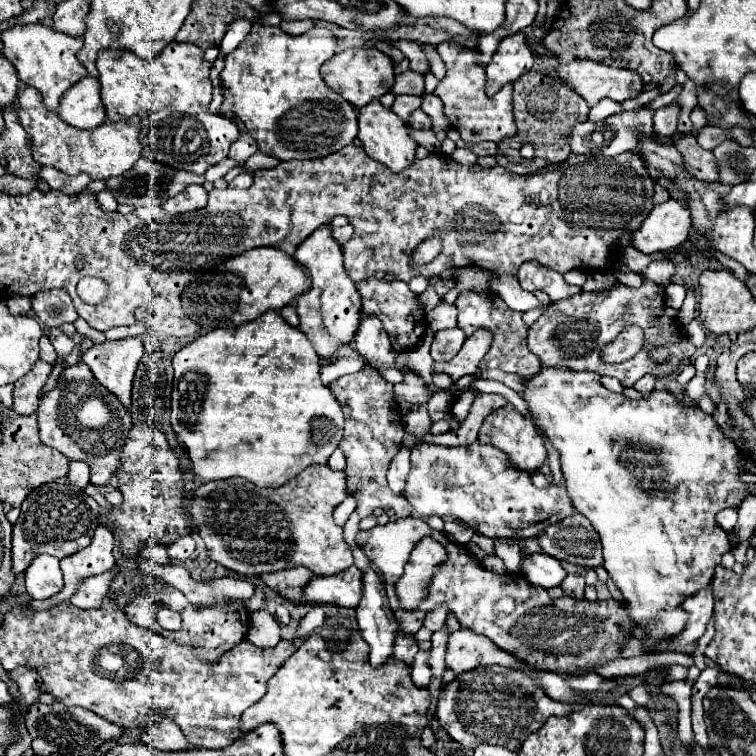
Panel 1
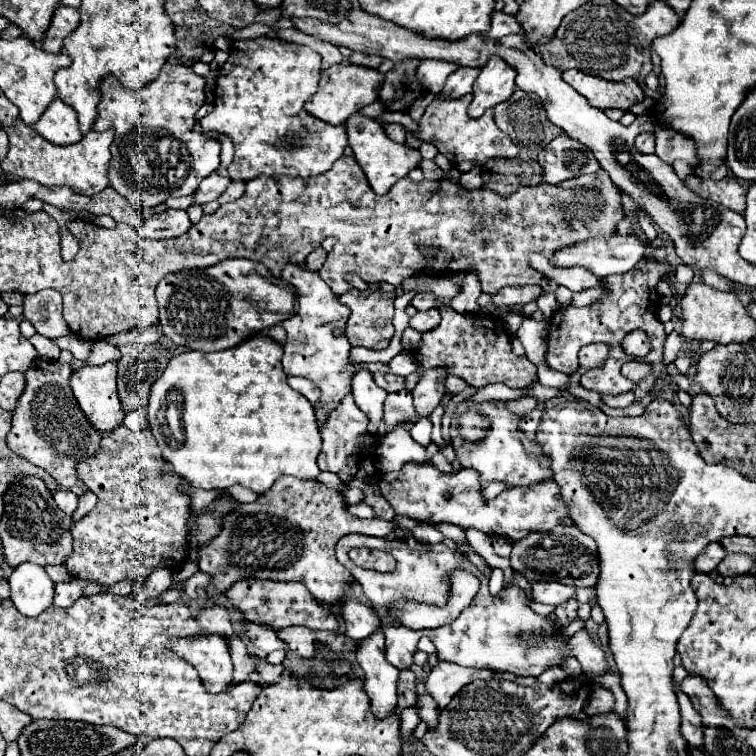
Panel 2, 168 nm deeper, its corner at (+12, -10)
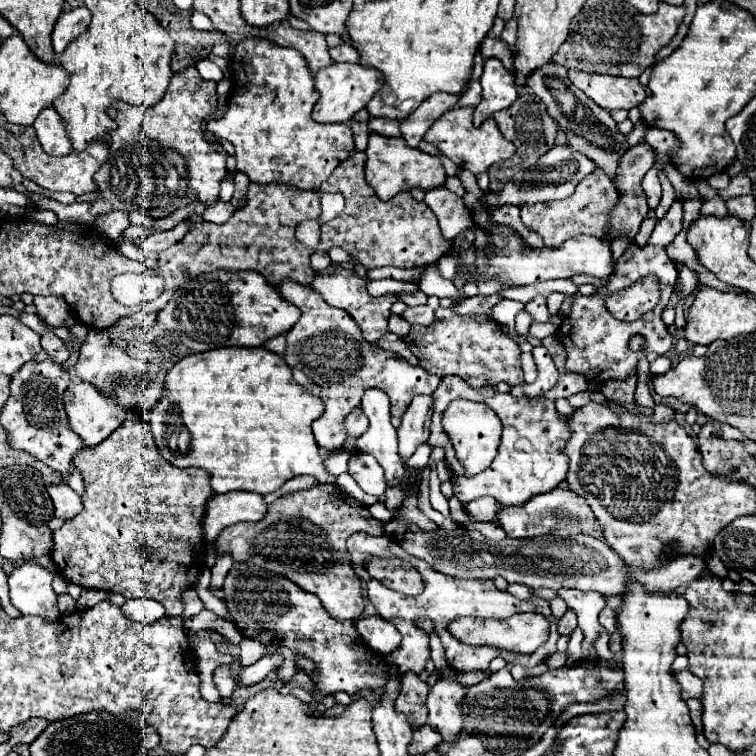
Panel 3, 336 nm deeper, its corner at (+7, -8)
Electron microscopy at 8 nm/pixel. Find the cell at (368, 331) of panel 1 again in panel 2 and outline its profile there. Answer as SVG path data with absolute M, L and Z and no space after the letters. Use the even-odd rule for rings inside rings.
M358 370L352 378L352 394L356 398L356 404L366 416L370 418L368 430L376 436L384 436L388 432L388 426L382 422L382 404L388 396L388 392L380 386L376 386L370 370Z

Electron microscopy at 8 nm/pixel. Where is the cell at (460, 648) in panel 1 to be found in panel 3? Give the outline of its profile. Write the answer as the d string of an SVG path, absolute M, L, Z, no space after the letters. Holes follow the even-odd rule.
M445 670L441 680L431 688L427 696L429 726L443 736L443 740L457 740L463 732L463 704L465 688L455 682L455 670Z

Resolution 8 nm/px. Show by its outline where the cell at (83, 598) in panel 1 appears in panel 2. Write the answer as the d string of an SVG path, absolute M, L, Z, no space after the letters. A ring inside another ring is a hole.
M74 578L74 580L70 580L70 582L60 582L60 584L56 584L54 606L60 606L60 608L72 606L72 604L84 594L84 588L90 586L90 584L96 584L96 582L88 582L88 580Z

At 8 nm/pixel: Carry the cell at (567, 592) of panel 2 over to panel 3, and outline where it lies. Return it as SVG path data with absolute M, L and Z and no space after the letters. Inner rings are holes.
M565 588L559 590L559 596L567 602L567 606L571 610L575 610L577 620L579 620L579 628L585 634L583 658L595 656L593 642L601 634L601 624L599 624L597 616L605 608L607 598L601 596L599 592L581 592L581 590L565 590Z

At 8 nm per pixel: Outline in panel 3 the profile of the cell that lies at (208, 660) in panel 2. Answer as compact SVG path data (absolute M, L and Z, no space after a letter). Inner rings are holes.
M219 666L219 668L215 670L215 674L213 674L213 680L215 680L217 688L219 688L221 698L229 698L231 692L235 690L235 686L237 686L237 682L235 682L229 666Z

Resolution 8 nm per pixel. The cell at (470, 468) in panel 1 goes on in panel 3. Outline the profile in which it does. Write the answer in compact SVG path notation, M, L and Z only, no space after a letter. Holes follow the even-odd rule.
M555 488L541 496L533 496L533 500L517 508L501 508L499 524L509 538L529 538L529 536L545 536L545 534L555 534L563 538L587 534L593 538L603 538L601 526L597 524L587 500L583 496L577 496L573 490L565 490L565 488Z

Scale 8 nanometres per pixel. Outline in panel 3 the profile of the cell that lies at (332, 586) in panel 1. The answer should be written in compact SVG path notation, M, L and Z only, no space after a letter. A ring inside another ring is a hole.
M369 616L355 622L357 632L363 640L381 654L391 654L401 644L401 634L393 624L383 620L381 616Z

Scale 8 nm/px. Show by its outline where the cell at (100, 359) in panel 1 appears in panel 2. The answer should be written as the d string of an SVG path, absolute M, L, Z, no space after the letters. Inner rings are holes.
M118 362L102 366L82 366L70 376L72 392L86 418L100 430L110 432L122 424L124 412L116 392Z

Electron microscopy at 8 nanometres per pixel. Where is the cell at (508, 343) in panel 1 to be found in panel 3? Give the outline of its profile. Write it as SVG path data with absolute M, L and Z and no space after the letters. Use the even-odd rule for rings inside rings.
M437 308L435 322L427 328L411 328L409 334L403 338L409 350L419 358L419 364L435 374L435 376L461 376L469 386L483 388L495 386L499 382L507 382L511 386L523 384L523 370L519 364L519 346L507 338L499 324L493 322L489 316L485 318L471 318L459 316L451 308Z

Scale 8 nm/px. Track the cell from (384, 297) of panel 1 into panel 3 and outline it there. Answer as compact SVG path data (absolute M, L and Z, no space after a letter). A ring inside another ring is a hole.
M337 270L335 274L331 276L315 276L309 284L315 292L319 292L327 304L335 306L335 308L343 308L345 312L349 312L349 316L357 322L357 326L361 328L363 332L363 338L369 342L369 344L375 344L381 336L385 336L389 330L387 330L387 320L391 316L389 308L393 302L397 302L397 296L395 294L385 294L385 296L369 296L367 294L367 282L351 272L351 270Z

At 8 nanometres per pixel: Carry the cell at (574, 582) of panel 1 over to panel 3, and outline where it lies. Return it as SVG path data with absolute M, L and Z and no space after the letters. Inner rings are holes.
M567 610L563 618L559 618L557 622L557 630L561 636L571 636L571 632L577 628L577 616L573 610Z

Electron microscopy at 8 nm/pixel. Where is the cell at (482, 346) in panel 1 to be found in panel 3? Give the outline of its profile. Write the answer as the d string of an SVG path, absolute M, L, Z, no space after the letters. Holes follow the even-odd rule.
M415 396L411 406L407 408L405 416L401 418L399 434L399 456L409 458L417 450L417 446L427 442L429 426L433 414L433 398L431 396Z

